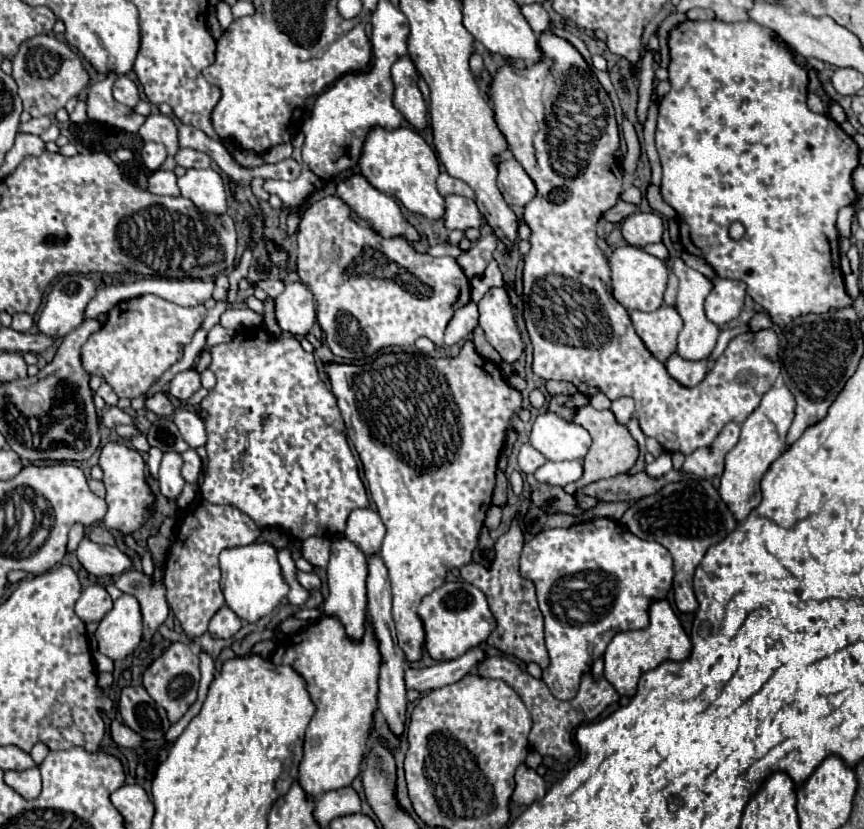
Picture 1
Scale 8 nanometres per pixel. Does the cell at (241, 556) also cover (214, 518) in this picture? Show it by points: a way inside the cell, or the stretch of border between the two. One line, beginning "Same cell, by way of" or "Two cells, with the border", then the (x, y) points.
Two cells, with the border (225, 604), (225, 597), (220, 587), (220, 553), (224, 549), (230, 547), (250, 545), (250, 543), (256, 542)

